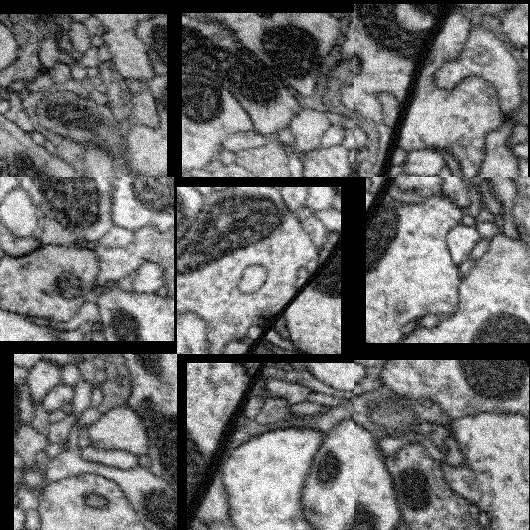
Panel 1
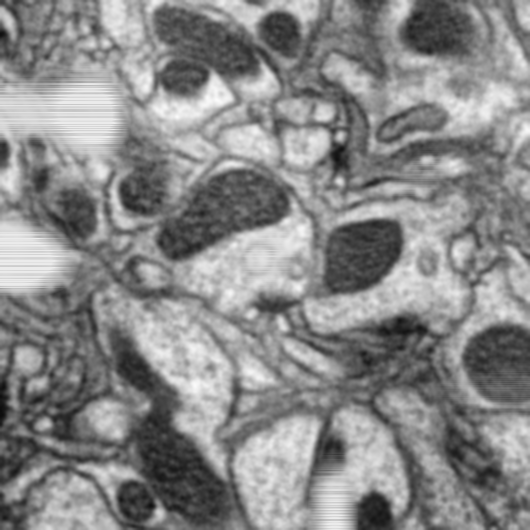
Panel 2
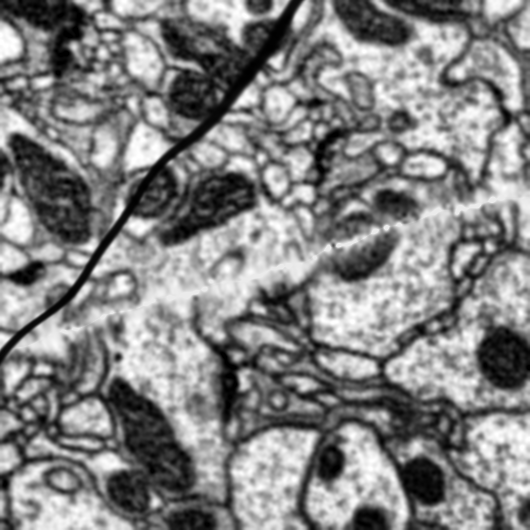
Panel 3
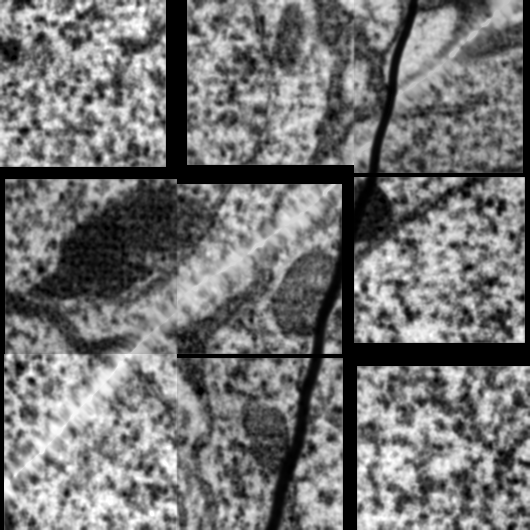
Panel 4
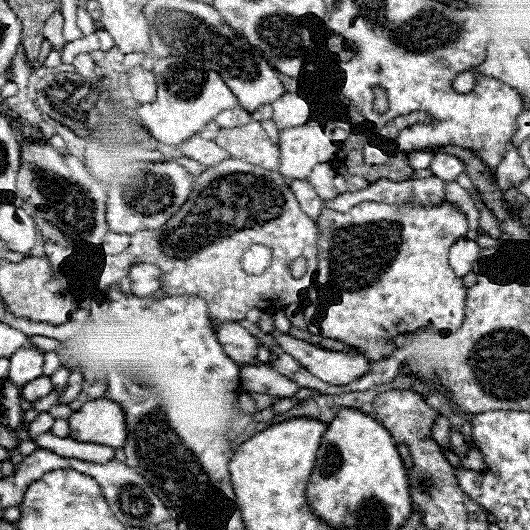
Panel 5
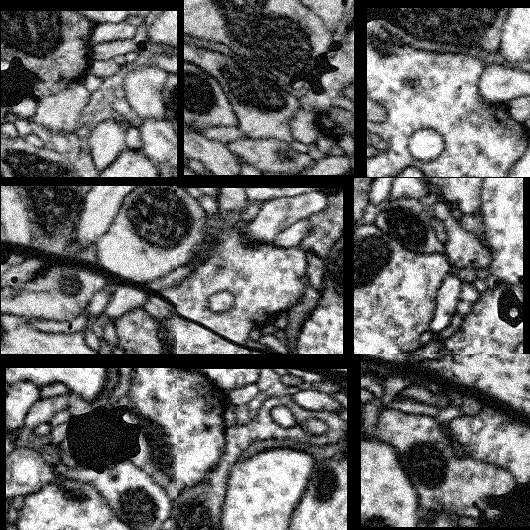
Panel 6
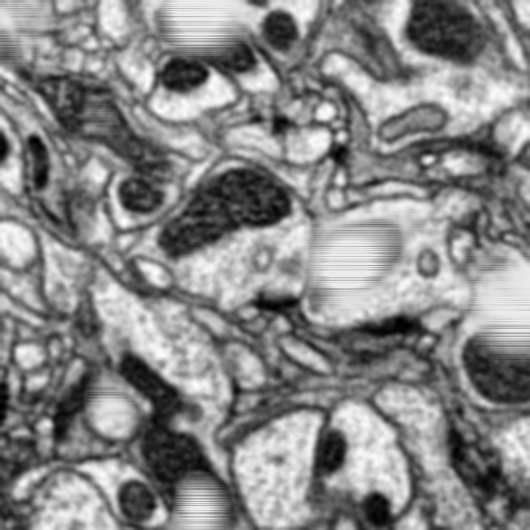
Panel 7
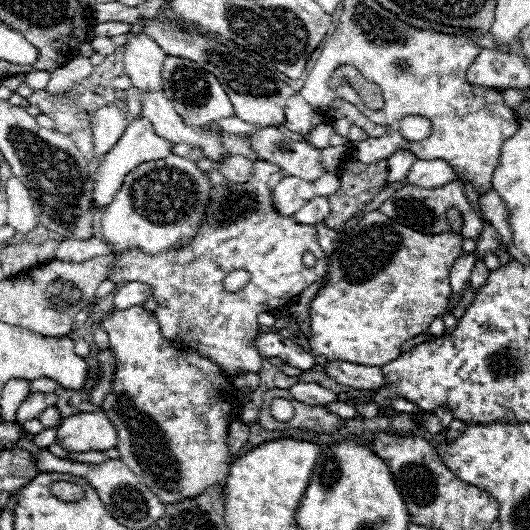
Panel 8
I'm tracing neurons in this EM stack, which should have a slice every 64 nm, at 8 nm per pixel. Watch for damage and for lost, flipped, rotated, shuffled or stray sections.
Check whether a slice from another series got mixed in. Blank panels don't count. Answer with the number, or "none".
4

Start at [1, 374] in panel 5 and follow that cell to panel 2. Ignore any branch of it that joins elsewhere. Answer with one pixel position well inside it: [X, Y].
[2, 358]

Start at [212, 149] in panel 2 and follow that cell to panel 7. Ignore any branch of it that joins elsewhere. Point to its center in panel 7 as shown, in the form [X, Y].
[186, 139]

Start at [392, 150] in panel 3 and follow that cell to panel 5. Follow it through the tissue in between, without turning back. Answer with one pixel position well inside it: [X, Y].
[420, 160]

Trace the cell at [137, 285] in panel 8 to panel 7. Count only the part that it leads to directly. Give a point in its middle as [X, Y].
[158, 277]

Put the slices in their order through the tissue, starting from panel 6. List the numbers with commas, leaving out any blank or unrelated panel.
6, 8, 3, 1, 5, 2, 7

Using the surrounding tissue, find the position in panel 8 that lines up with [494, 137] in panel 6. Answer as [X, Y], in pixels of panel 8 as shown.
[484, 122]

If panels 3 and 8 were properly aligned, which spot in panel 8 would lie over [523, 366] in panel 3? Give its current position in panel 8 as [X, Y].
[521, 372]

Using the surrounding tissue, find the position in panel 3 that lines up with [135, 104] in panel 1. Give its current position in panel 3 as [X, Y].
[141, 97]

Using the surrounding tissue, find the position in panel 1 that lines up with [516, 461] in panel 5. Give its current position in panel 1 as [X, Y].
[508, 464]

